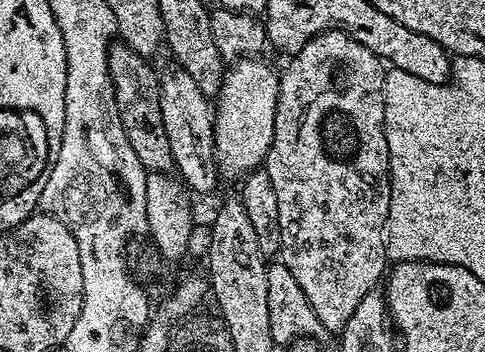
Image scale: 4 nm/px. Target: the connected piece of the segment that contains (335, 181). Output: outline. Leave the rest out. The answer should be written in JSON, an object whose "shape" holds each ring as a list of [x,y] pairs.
{"shape":[[[333,29],[327,33],[316,35],[298,53],[289,58],[286,70],[281,70],[278,79],[278,102],[276,103],[276,123],[272,135],[272,147],[268,151],[264,168],[268,179],[272,179],[272,188],[276,190],[276,211],[280,211],[280,264],[292,271],[296,283],[300,283],[300,291],[312,303],[312,311],[316,311],[316,319],[320,319],[323,330],[327,334],[341,334],[342,328],[352,319],[352,311],[356,311],[360,299],[364,295],[375,292],[388,269],[386,259],[386,216],[390,206],[390,156],[388,155],[388,139],[384,131],[384,79],[386,69],[384,61],[372,51],[346,33]]]}

